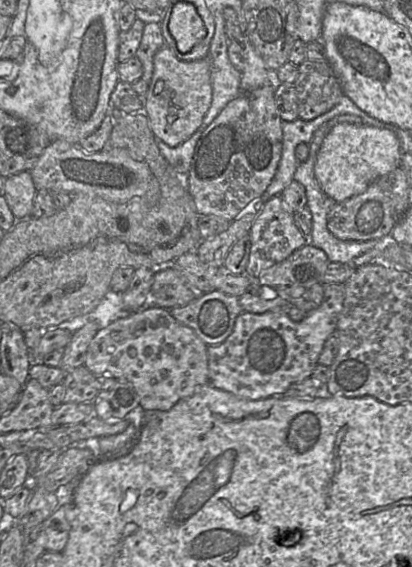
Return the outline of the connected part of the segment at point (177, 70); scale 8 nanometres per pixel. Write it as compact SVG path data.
M167 45L157 51L153 62L154 71L143 112L154 136L170 147L177 147L199 129L211 106L211 62L209 58L181 61Z

